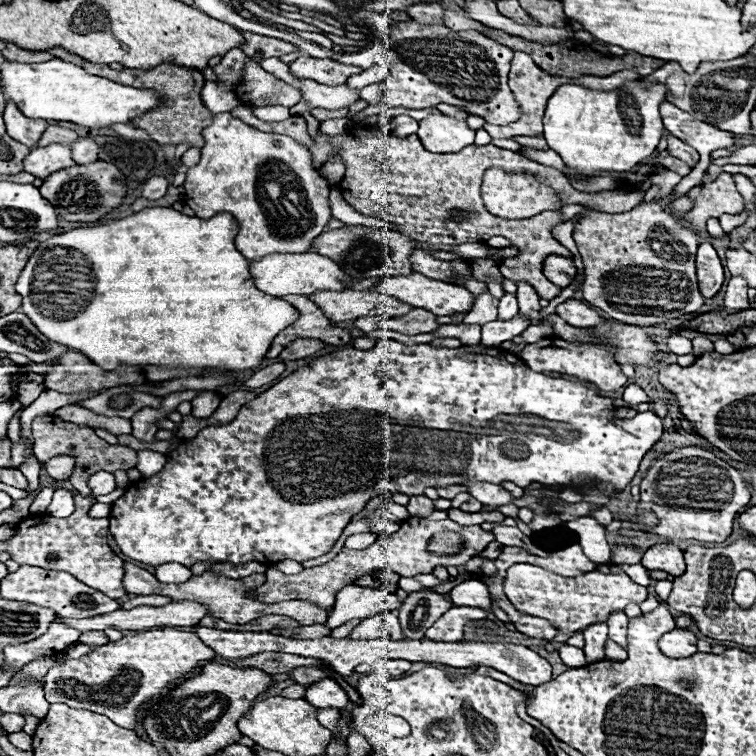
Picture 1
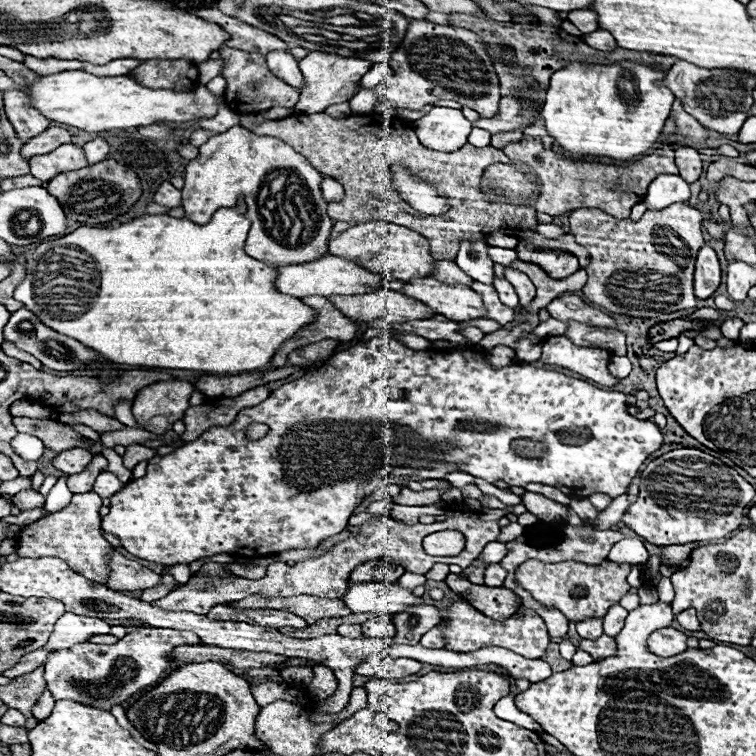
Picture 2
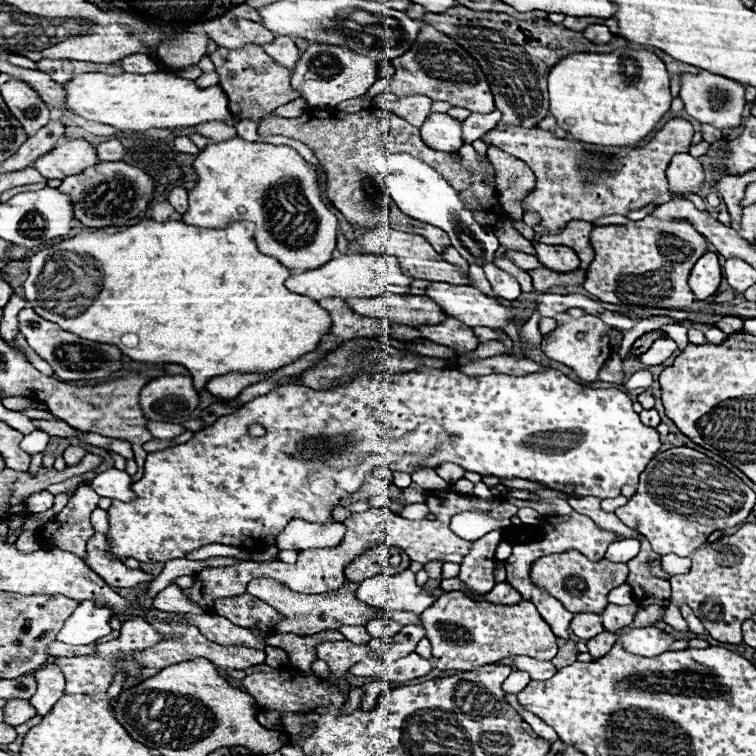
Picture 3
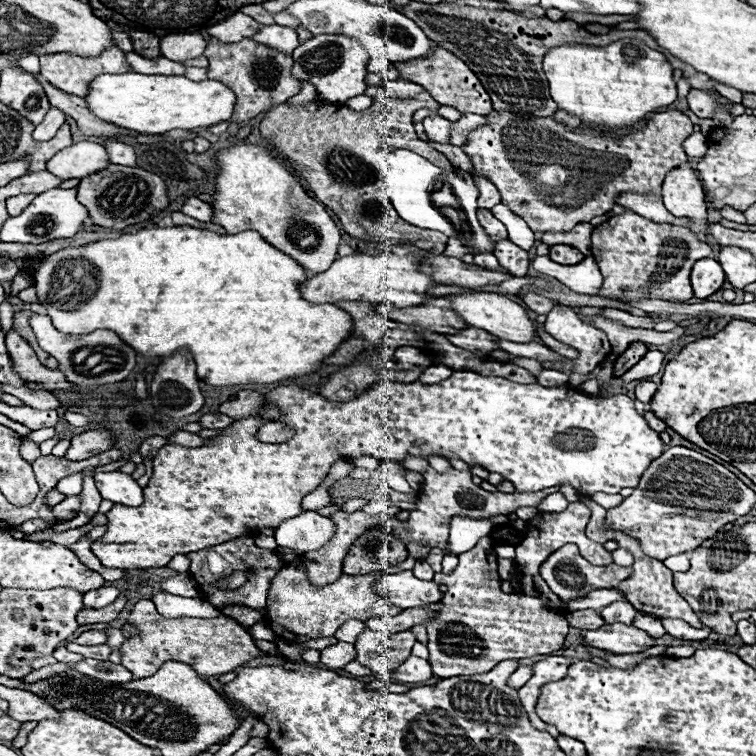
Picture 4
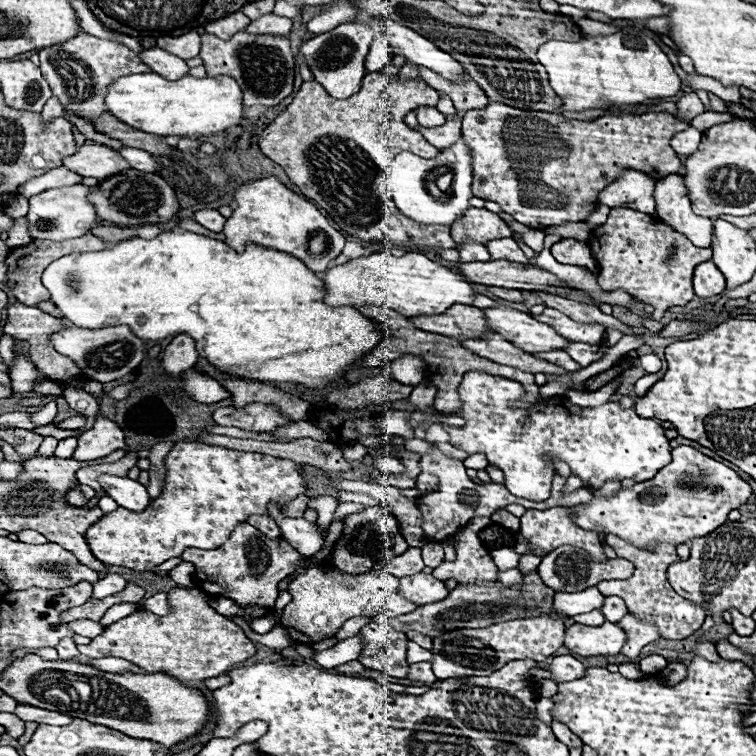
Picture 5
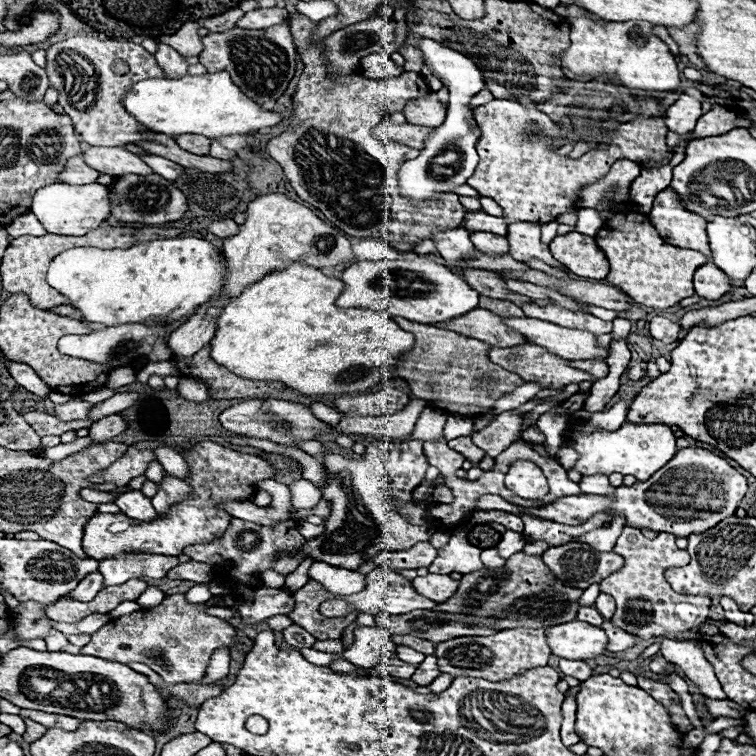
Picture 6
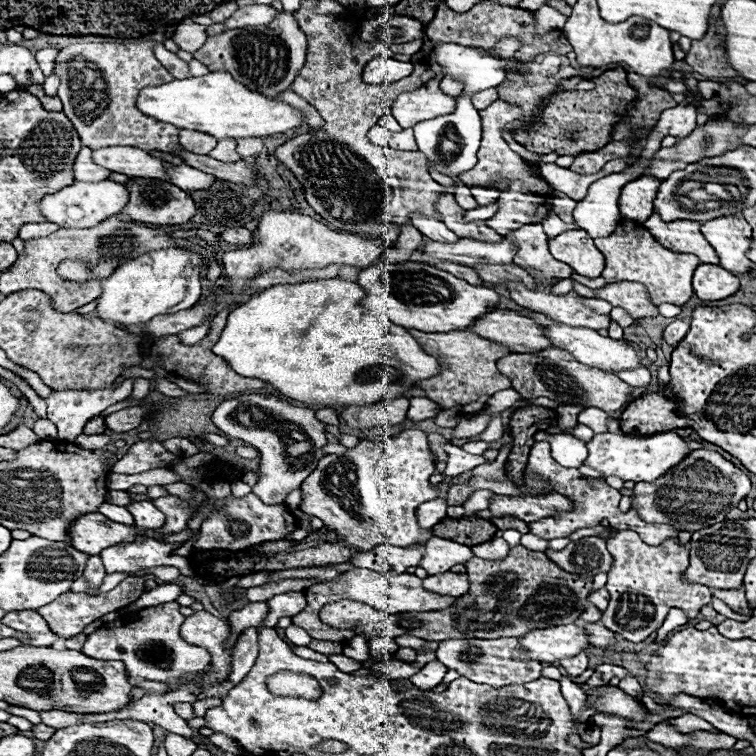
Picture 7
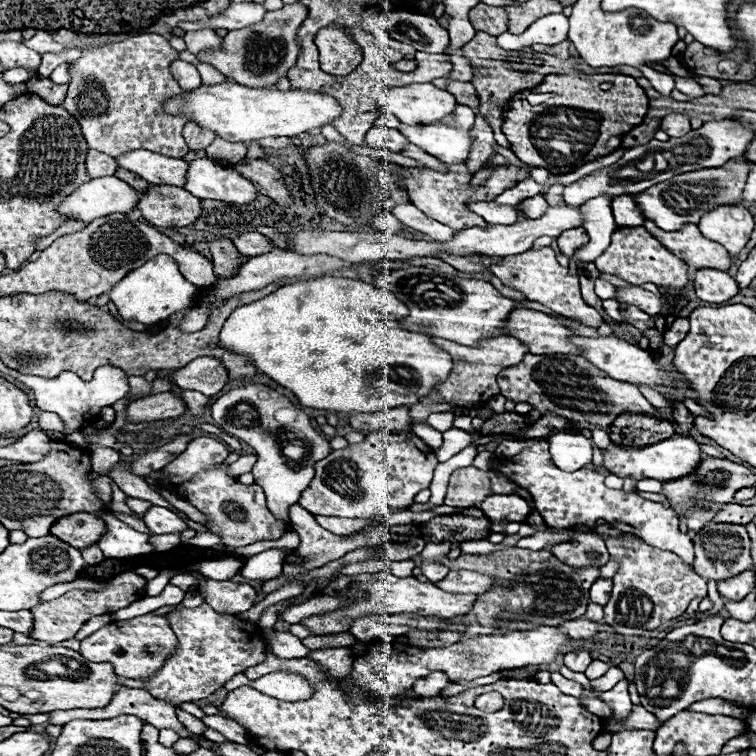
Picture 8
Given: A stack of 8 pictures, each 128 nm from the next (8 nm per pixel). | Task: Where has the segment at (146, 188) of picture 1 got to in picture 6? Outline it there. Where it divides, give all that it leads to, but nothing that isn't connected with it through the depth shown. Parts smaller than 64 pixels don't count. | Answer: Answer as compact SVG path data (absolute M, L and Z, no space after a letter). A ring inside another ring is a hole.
M222 218L222 220L216 220L216 222L210 222L208 226L208 232L220 236L220 238L228 238L230 234L238 232L238 224L230 218Z

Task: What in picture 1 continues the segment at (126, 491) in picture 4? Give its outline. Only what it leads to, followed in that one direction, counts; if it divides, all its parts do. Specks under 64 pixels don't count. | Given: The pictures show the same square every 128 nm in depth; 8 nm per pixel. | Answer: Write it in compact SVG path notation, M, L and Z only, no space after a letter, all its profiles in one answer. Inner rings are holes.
M100 470L100 472L96 472L96 474L92 474L88 478L88 486L90 486L94 496L100 496L100 494L112 492L116 488L116 480L114 480L114 476L110 472Z

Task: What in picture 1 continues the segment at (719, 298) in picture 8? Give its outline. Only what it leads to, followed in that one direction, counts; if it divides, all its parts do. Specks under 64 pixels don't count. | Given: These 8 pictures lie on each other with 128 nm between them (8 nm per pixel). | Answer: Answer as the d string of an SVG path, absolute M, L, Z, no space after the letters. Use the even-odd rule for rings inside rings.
M704 242L704 244L698 246L696 270L698 270L698 284L700 284L702 296L712 298L720 290L720 286L724 282L722 262L720 262L716 250L712 248L712 244Z

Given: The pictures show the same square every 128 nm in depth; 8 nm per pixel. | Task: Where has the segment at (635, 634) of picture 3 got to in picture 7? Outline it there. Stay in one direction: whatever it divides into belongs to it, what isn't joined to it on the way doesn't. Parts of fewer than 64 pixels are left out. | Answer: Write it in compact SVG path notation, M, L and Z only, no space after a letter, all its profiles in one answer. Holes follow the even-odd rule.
M566 624L542 630L532 630L522 636L522 648L540 662L556 662L572 658L590 646L590 636L582 626Z

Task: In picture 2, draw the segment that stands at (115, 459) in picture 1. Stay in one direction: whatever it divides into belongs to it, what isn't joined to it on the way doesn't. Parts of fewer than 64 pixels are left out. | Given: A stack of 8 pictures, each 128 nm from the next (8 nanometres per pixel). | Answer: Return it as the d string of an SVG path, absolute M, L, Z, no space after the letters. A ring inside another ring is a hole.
M14 418L14 424L18 432L32 434L44 442L44 446L52 452L68 450L68 448L84 448L90 450L90 444L86 444L84 436L76 430L72 430L66 424L60 424L56 420L36 420L36 418ZM138 444L126 446L126 452L124 452L124 456L122 456L122 458L124 458L124 466L132 470L138 462L150 460L154 454L156 454L154 448L146 448L146 446L138 446ZM94 454L92 456L92 462L78 474L72 474L70 476L70 490L74 494L82 494L82 492L90 492L92 490L92 484L94 484L94 478L108 466L108 460L102 456L102 454Z

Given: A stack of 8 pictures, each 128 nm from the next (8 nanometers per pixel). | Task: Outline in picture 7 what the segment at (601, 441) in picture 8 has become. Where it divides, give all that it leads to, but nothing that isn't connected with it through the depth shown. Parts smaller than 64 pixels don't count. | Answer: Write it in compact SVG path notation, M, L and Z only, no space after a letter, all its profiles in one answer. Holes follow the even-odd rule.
M588 408L588 410L584 410L584 412L578 414L578 422L590 426L596 434L606 432L606 420L608 418L610 416L604 410L598 410L598 408Z

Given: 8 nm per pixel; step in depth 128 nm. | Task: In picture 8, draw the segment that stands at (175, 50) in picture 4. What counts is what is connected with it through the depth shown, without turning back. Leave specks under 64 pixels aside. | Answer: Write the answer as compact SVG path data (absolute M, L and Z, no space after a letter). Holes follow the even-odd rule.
M212 28L190 30L182 38L186 42L186 50L190 50L192 54L198 54L198 50L208 50L208 48L220 46L220 40L222 40Z

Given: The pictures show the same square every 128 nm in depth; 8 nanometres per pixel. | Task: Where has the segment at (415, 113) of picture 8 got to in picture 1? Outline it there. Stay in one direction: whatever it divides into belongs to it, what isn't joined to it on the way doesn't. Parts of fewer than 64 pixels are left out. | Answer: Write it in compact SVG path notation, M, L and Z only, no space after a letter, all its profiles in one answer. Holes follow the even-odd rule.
M444 114L419 122L417 135L430 152L460 152L464 146L474 144L474 130L470 130L464 120Z

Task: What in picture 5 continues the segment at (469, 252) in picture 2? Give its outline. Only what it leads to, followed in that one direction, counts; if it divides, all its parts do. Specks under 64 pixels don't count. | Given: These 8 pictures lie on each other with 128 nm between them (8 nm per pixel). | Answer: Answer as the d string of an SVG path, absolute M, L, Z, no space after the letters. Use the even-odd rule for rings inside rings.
M462 138L450 148L450 150L442 150L438 154L438 158L432 160L424 160L420 156L414 156L410 152L402 152L394 158L392 166L386 172L386 190L390 192L390 196L394 198L398 210L408 216L410 220L418 222L418 224L442 224L442 226L452 226L456 220L460 220L464 216L464 212L470 208L470 198L472 194L472 166L470 166L470 154L466 154L466 146L462 142ZM438 166L446 166L450 168L454 180L450 186L450 194L444 194L440 198L434 198L428 194L428 176L432 174L434 168Z

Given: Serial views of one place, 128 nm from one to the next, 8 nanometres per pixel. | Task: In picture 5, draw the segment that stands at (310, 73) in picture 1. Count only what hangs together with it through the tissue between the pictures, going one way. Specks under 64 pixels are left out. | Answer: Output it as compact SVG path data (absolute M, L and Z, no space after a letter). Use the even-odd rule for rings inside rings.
M356 24L338 26L330 34L318 34L312 40L304 42L298 50L298 56L308 64L308 68L314 74L314 80L320 86L324 86L330 96L338 100L346 100L360 90L362 78L366 76L364 58L368 54L372 36L374 36L374 30L370 30L370 26L356 26Z

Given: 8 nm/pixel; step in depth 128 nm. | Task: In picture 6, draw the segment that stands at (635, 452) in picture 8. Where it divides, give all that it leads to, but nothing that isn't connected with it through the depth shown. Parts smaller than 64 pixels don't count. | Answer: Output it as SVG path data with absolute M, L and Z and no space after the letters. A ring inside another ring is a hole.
M624 422L616 432L594 430L590 434L566 430L564 442L580 454L580 458L574 464L574 470L578 470L584 476L592 476L592 474L610 476L612 472L618 472L622 476L630 474L636 476L638 480L646 480L666 462L670 462L670 458L674 458L676 454L676 436L672 434L670 426L664 424Z

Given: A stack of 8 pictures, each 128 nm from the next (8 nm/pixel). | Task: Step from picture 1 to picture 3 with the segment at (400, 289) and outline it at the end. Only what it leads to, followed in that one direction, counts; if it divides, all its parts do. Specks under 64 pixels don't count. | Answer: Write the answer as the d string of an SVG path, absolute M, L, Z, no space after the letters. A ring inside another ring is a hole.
M432 282L426 292L446 314L466 322L468 326L486 326L486 328L502 328L508 318L514 316L514 310L498 304L488 298L484 292L472 286L452 286L446 282Z

